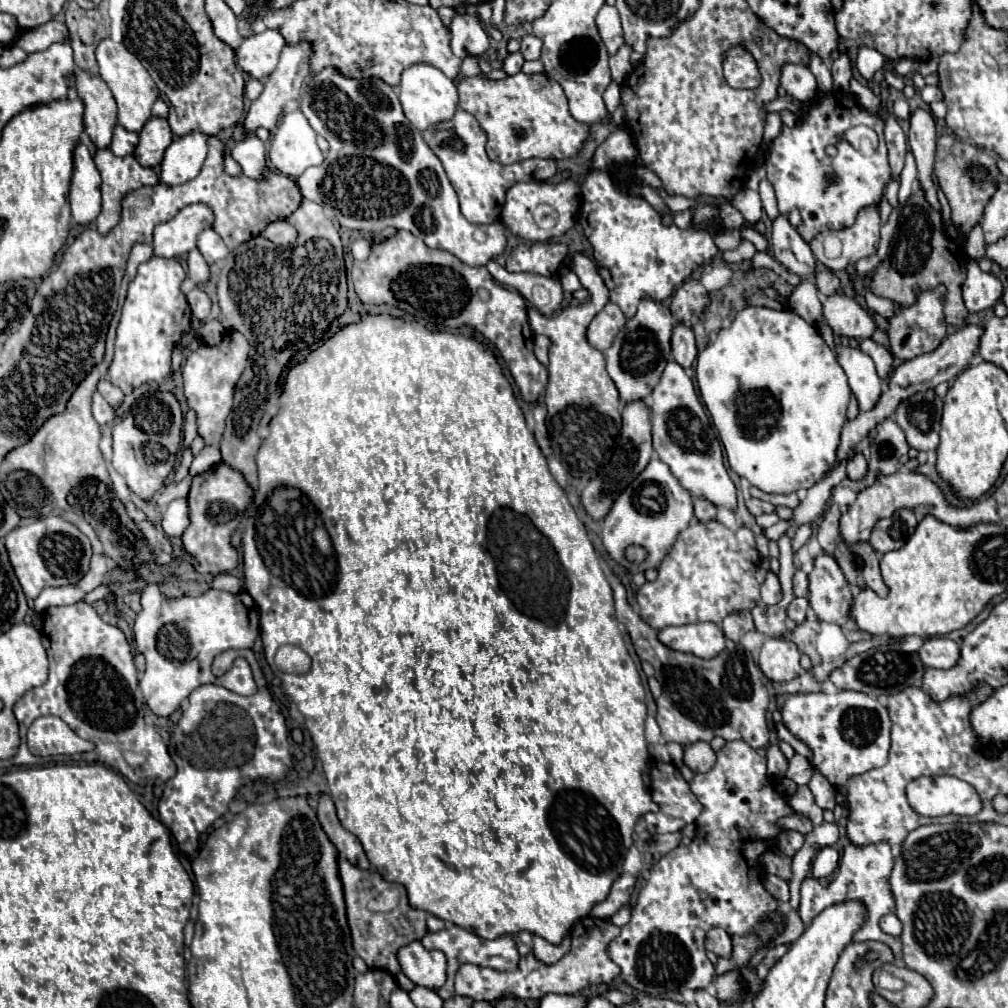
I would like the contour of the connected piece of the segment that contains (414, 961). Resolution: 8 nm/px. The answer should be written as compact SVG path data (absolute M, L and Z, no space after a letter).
M414 941L398 951L402 973L420 987L438 991L446 981L446 957L442 951L426 951Z

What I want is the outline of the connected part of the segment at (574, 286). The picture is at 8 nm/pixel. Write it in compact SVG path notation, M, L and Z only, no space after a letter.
M569 271L561 277L561 285L564 292L573 293L582 288L579 278L573 271Z

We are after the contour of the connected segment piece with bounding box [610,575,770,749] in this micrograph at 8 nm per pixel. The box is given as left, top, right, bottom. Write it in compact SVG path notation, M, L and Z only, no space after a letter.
M616 575L610 577L610 585L616 599L616 619L624 623L624 627L628 629L638 657L654 667L656 671L654 677L662 685L664 695L676 695L676 697L656 699L658 705L656 721L662 729L664 741L676 741L686 747L696 741L712 741L712 737L720 735L726 741L744 739L754 749L766 747L770 737L766 725L766 711L770 699L768 699L766 681L758 665L754 663L752 653L744 651L742 647L732 647L732 651L726 649L714 659L700 659L690 653L668 649L664 643L658 641L658 631L646 625L640 619L640 615L628 605L626 589Z

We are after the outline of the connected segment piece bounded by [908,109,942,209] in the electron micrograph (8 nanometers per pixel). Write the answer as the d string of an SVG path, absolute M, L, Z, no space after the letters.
M916 109L912 113L908 145L910 145L910 151L914 155L914 161L918 167L920 187L924 189L928 203L932 205L932 209L942 209L942 205L936 197L936 185L932 181L934 151L936 151L936 127L934 127L934 117L928 111Z

